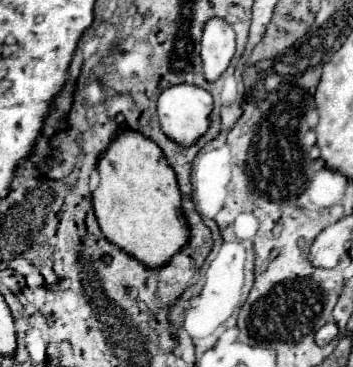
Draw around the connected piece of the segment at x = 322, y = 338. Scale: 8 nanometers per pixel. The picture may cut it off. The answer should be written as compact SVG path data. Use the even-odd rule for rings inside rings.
M327 322L325 326L321 326L317 332L315 332L315 342L317 342L317 346L325 346L325 344L329 344L335 336L337 336L337 324L335 322Z

